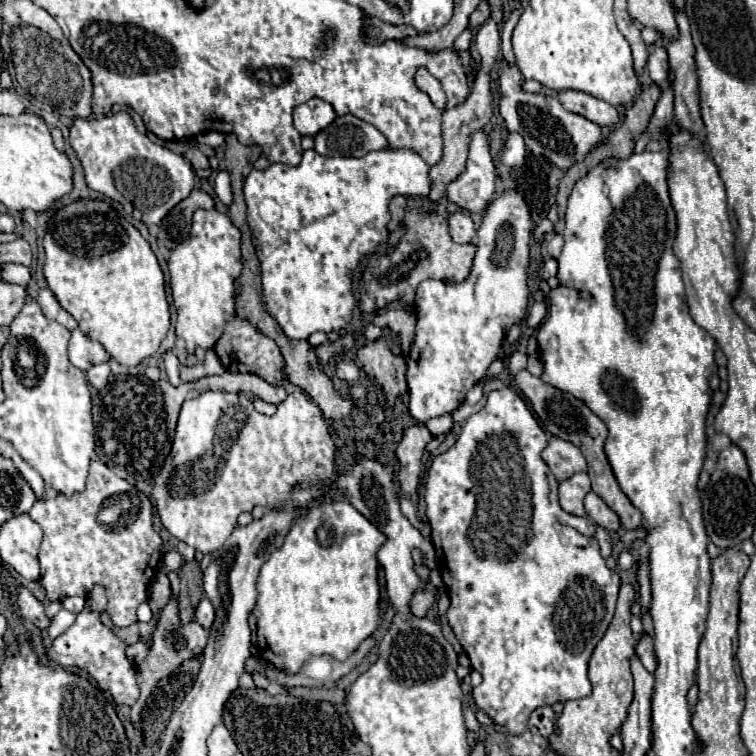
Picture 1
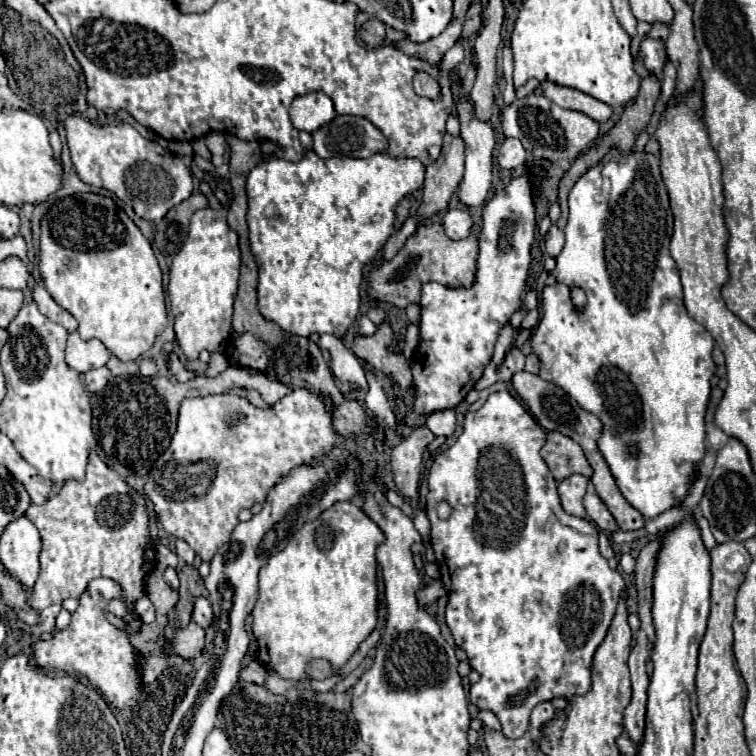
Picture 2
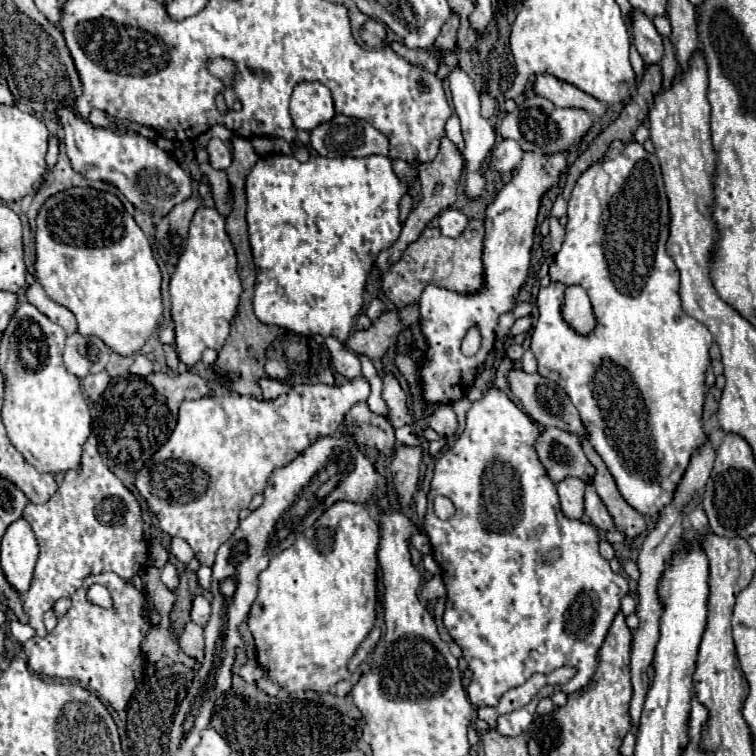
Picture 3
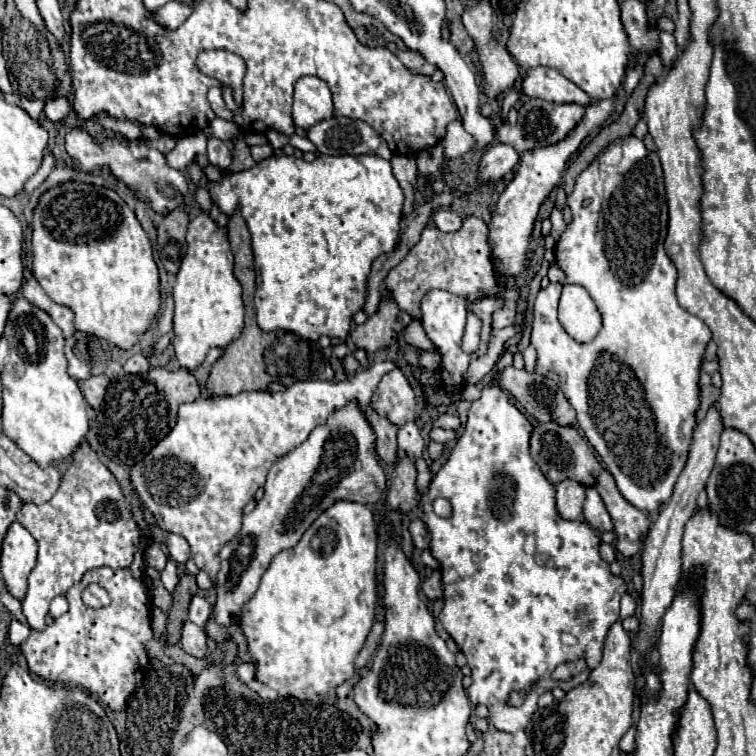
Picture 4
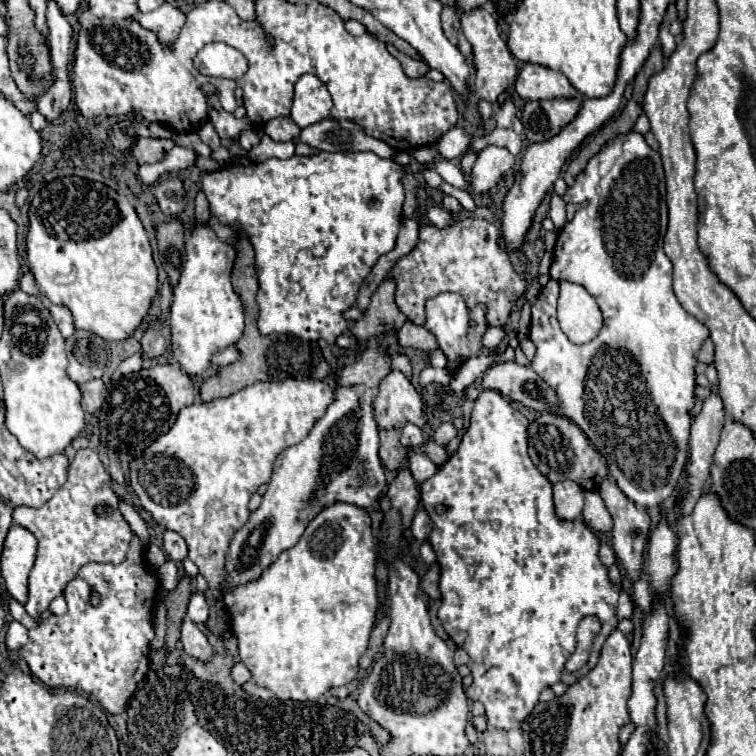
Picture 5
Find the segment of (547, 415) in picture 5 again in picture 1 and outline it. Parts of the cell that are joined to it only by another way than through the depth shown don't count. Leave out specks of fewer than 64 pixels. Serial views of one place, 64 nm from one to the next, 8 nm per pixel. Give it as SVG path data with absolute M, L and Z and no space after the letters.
M552 436L548 440L548 446L542 450L542 458L558 482L570 478L576 472L588 472L580 448L558 436Z

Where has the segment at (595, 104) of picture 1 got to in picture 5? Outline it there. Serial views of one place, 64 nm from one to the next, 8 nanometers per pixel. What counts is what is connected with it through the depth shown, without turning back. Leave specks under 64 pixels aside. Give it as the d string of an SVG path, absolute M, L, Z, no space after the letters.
M524 64L516 78L516 92L524 100L580 96L566 76L538 64Z

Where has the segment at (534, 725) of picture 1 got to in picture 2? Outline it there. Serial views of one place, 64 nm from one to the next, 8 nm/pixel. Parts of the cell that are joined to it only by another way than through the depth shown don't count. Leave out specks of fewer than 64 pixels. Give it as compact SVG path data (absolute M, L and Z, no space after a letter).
M540 702L534 710L532 710L532 718L530 718L530 726L540 728L544 722L552 720L556 716L556 710L550 702Z

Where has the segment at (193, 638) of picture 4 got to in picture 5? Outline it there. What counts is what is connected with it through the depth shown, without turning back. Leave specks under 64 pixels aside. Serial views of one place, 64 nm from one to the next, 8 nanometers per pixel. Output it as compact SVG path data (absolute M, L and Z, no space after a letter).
M184 620L180 644L182 644L184 652L190 654L190 656L194 656L196 660L210 662L212 656L214 656L214 650L212 650L212 646L208 644L206 636L196 628L196 624L194 624L192 620Z

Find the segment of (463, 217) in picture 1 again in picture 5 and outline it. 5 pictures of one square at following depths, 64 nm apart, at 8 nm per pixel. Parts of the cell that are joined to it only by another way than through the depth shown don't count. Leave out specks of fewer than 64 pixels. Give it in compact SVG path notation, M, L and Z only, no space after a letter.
M430 206L430 208L426 210L426 218L428 218L434 226L438 226L438 228L446 228L446 226L452 224L450 212L444 210L444 208L440 208L440 206Z

